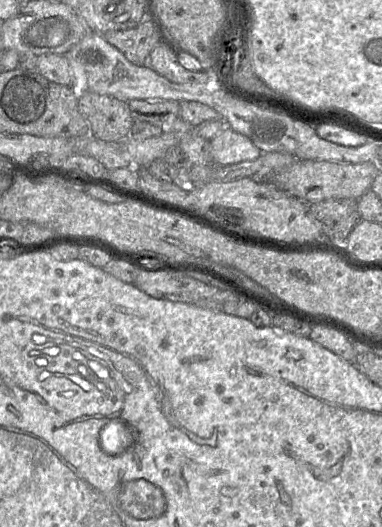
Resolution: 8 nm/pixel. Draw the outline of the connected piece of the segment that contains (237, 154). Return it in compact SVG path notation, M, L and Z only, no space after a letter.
M228 126L210 140L211 156L217 164L230 165L255 160L262 151L243 134Z

